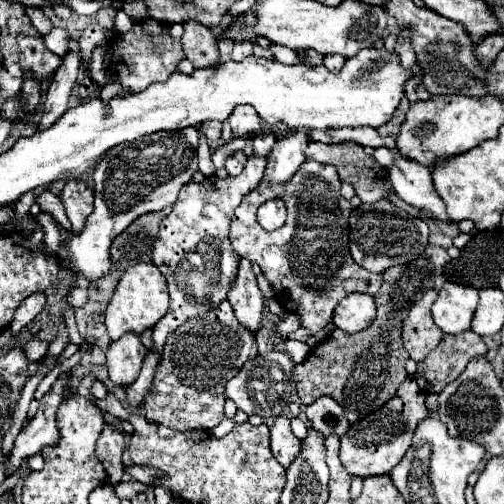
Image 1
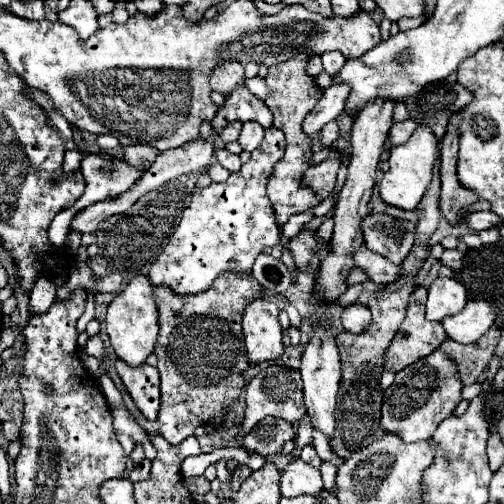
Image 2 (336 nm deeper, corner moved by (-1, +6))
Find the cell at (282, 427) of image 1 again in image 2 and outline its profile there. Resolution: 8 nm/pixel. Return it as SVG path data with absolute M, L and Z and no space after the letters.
M300 458L290 460L286 470L282 472L280 492L282 492L284 498L296 498L296 496L302 496L302 494L316 494L322 488L324 486L322 486L320 472Z

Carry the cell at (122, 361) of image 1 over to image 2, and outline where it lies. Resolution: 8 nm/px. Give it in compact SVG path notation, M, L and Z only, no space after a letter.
M116 360L118 376L122 378L128 394L132 396L136 408L144 414L146 420L156 420L160 410L160 378L154 366L128 366L122 360Z

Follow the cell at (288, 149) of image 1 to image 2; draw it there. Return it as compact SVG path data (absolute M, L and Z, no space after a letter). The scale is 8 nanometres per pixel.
M332 84L314 106L314 110L304 118L304 132L314 136L320 132L324 124L336 120L338 114L344 110L344 100L348 98L348 84Z

